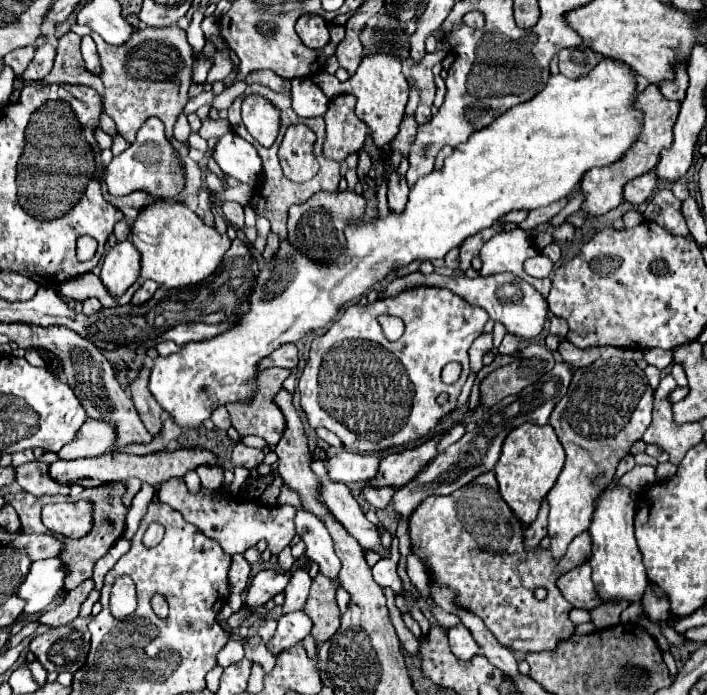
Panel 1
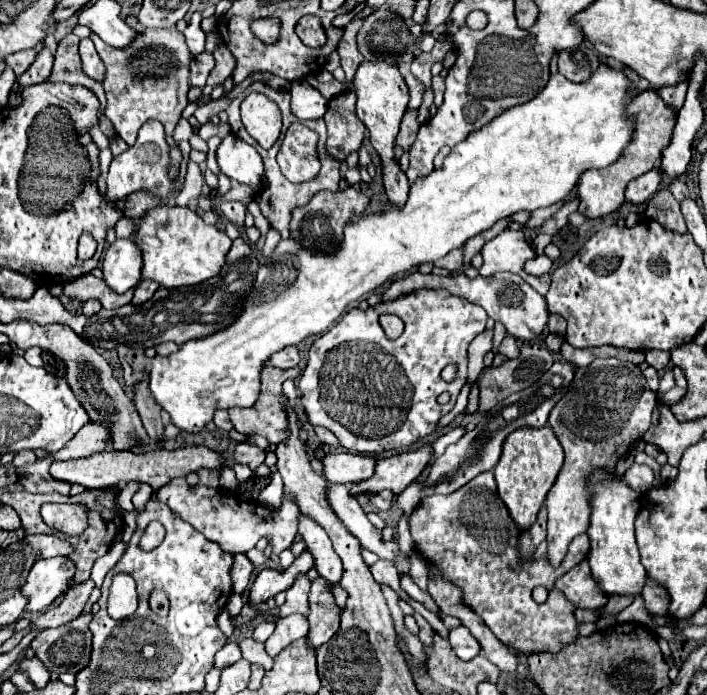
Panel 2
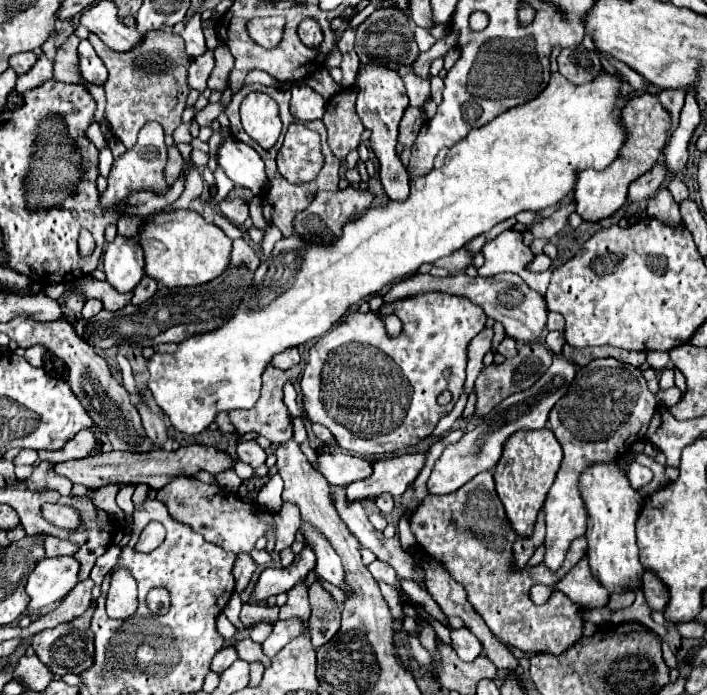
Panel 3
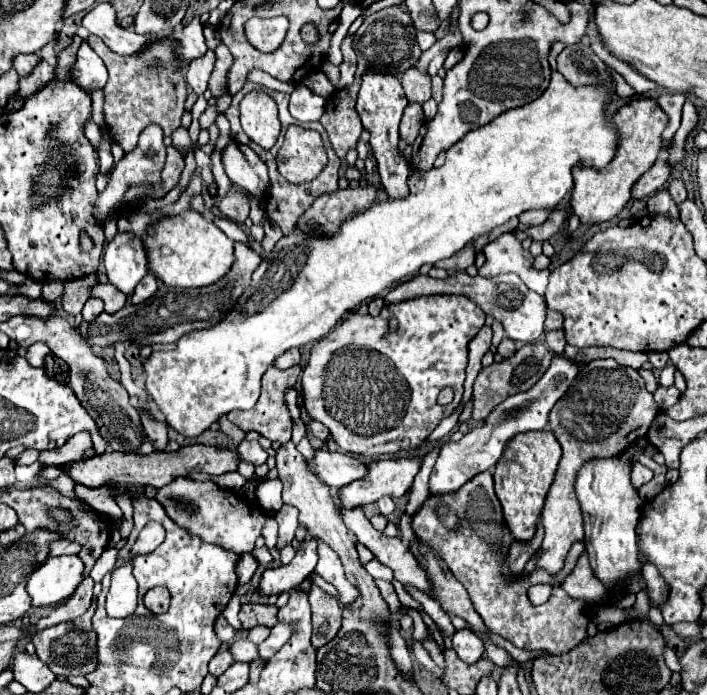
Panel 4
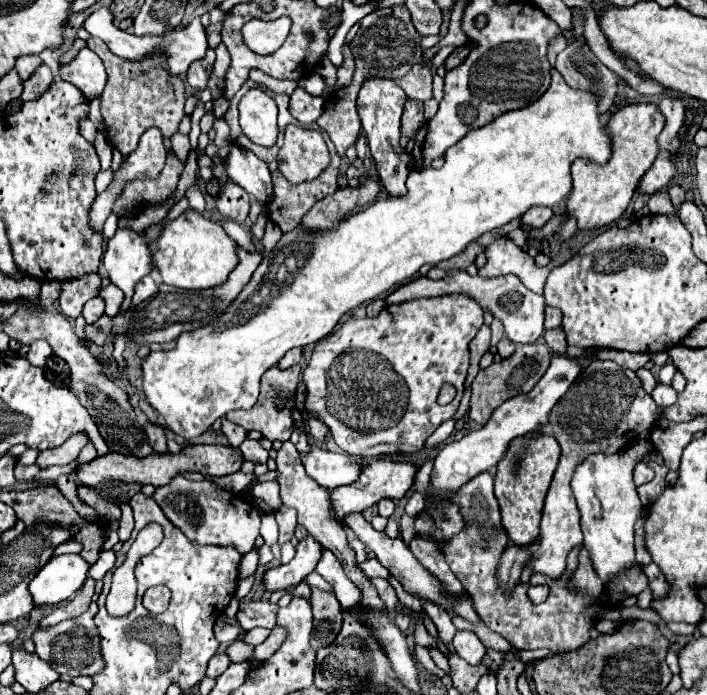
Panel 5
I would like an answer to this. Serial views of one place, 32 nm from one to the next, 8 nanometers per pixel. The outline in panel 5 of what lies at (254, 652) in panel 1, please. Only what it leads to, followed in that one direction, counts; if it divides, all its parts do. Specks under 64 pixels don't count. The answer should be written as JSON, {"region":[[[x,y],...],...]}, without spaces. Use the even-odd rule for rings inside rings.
{"region":[[[236,640],[226,648],[226,656],[230,658],[230,662],[240,662],[240,660],[248,660],[252,656],[252,650],[254,650],[254,646],[250,646],[242,640]]]}

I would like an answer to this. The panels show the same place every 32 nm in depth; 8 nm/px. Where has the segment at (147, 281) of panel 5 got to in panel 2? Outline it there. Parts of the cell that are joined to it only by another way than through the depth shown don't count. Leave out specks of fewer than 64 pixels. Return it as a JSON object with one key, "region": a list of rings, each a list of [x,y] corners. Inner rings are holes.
{"region":[[[142,280],[136,290],[134,290],[134,298],[132,298],[132,304],[142,304],[146,300],[150,300],[150,296],[154,296],[154,292],[158,290],[158,284],[154,280]]]}

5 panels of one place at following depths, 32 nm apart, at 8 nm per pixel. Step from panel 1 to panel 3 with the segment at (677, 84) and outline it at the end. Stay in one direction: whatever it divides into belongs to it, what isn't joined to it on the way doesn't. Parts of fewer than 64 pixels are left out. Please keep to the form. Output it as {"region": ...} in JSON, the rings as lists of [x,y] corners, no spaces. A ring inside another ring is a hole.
{"region":[[[662,90],[658,94],[660,104],[668,110],[670,118],[672,118],[672,126],[668,130],[668,136],[674,132],[674,128],[678,128],[678,118],[680,118],[680,110],[684,106],[684,96],[686,96],[684,90]]]}

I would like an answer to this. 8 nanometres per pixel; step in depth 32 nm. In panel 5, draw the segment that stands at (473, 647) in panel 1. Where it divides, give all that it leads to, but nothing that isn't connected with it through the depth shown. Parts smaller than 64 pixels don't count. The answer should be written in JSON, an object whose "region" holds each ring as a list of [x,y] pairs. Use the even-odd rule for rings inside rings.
{"region":[[[456,632],[454,650],[456,650],[456,654],[460,658],[464,658],[472,666],[480,664],[484,654],[486,654],[484,644],[478,640],[478,636],[474,632]]]}

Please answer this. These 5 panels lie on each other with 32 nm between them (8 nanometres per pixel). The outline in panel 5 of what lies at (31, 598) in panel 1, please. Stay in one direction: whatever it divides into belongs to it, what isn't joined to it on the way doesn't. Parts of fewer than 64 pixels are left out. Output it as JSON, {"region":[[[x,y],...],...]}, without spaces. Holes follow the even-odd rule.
{"region":[[[80,554],[54,556],[30,582],[34,604],[60,604],[70,600],[84,584],[90,564]]]}

